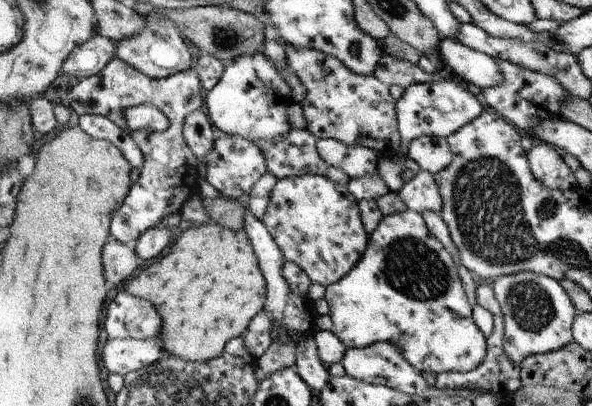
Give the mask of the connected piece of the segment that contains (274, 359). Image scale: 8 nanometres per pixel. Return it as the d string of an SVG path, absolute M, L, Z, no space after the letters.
M278 340L266 350L266 353L258 359L258 368L256 369L256 378L262 383L264 378L268 378L270 374L274 374L276 370L282 368L291 368L296 362L296 346L291 343L284 343Z

